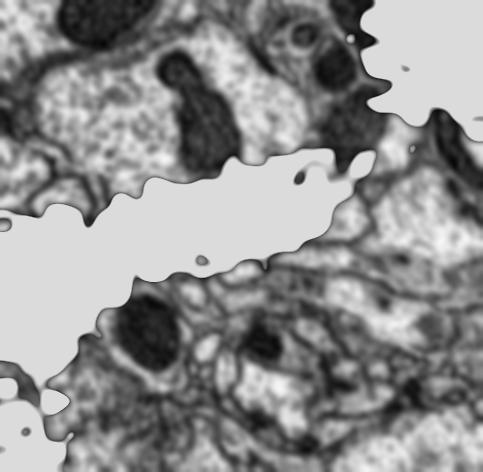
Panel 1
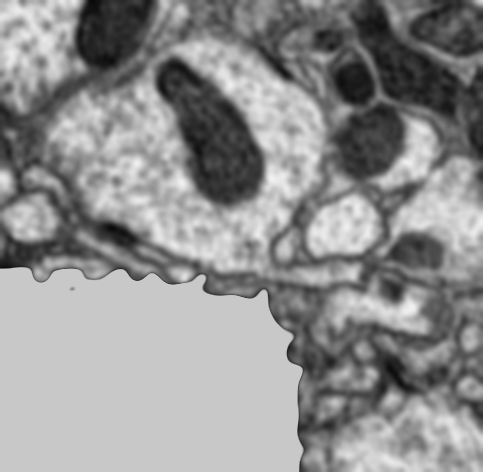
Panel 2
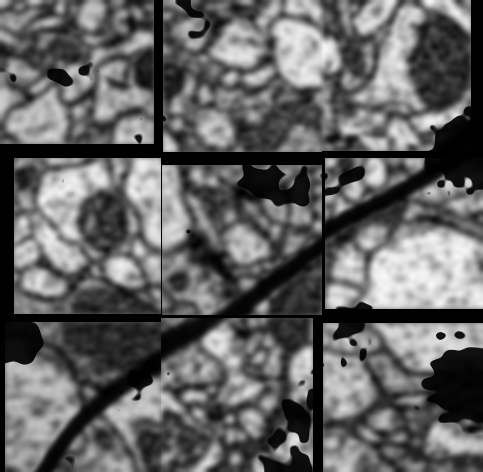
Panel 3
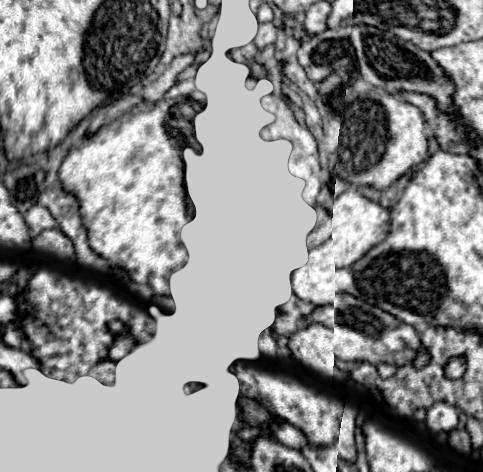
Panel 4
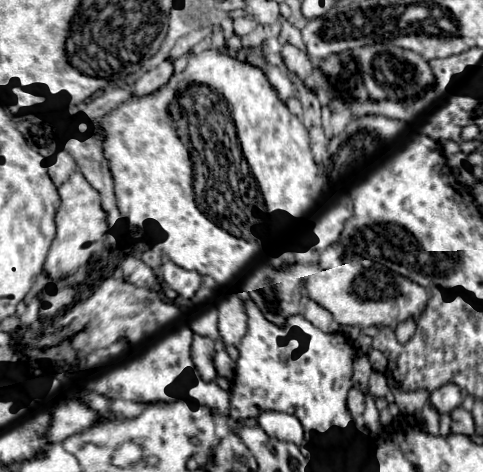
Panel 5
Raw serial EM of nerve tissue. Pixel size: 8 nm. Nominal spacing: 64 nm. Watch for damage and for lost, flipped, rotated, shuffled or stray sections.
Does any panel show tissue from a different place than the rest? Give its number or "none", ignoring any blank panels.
3

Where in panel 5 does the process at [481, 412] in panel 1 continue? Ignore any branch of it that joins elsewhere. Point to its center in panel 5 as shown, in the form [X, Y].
[446, 398]

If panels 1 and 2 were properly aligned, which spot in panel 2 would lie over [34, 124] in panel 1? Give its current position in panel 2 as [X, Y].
[35, 155]

